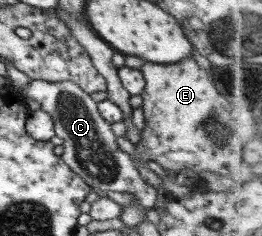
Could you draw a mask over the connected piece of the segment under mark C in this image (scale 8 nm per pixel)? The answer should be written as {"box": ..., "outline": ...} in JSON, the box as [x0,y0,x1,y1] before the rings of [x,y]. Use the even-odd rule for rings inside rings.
{"box":[18,80,156,208],"outline":[[[31,80],[30,87],[18,91],[21,97],[26,93],[29,98],[41,105],[41,108],[52,118],[56,137],[62,139],[62,161],[72,173],[89,187],[100,191],[116,191],[131,193],[140,205],[152,208],[156,201],[156,190],[144,182],[136,169],[131,157],[118,149],[116,136],[110,125],[99,114],[97,103],[73,81],[45,82]]]}

